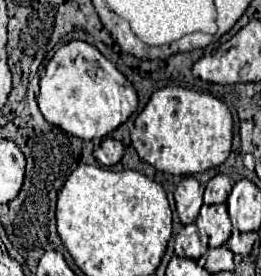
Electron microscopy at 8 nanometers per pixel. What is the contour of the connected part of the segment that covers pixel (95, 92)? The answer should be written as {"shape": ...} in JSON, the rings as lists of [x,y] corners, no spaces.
{"shape":[[[74,40],[56,50],[40,78],[38,106],[42,116],[64,132],[94,140],[104,138],[124,124],[138,108],[138,94],[126,76],[96,46]]]}

